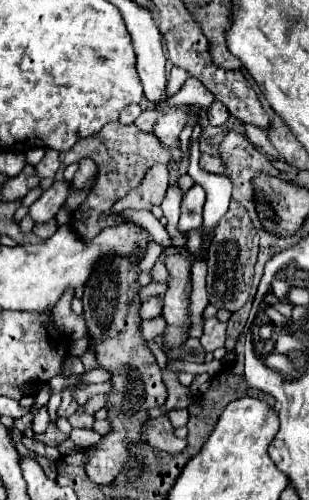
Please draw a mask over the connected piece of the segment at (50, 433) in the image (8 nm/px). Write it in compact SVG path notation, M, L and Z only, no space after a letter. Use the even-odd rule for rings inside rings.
M52 423L51 426L45 430L45 432L35 434L35 440L43 442L43 444L47 444L47 446L59 446L65 438L67 438L67 436L65 436L65 434L61 434L61 430L59 430L59 428Z

